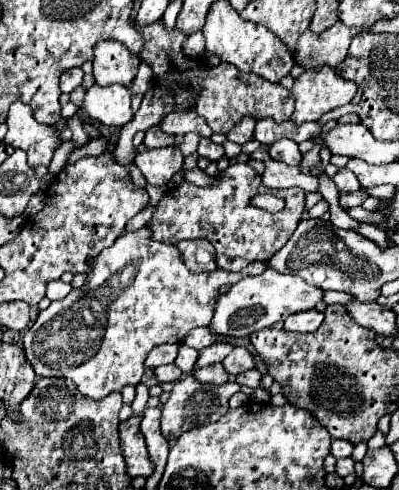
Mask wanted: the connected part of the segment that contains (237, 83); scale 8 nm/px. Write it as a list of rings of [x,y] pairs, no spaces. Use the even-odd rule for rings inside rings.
[[[162,20],[156,24],[144,26],[140,34],[146,40],[146,46],[140,56],[142,56],[142,62],[146,62],[152,68],[154,80],[166,88],[192,84],[192,88],[198,92],[194,110],[206,118],[212,132],[226,134],[230,128],[234,128],[242,120],[242,116],[272,118],[274,122],[290,120],[294,100],[292,100],[290,90],[282,88],[280,84],[272,84],[256,74],[244,74],[226,62],[220,62],[216,68],[210,68],[200,60],[192,60],[192,58],[188,60],[182,54],[182,44],[188,36],[176,28],[166,30]]]

